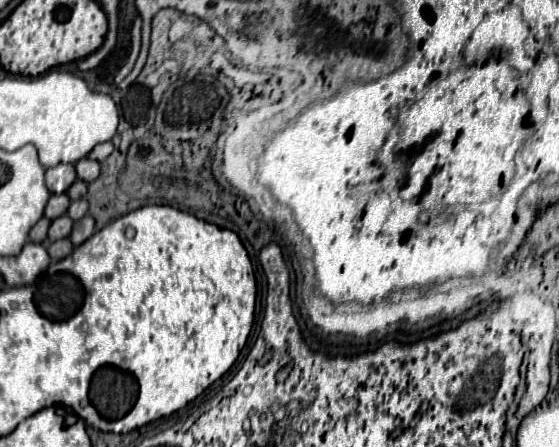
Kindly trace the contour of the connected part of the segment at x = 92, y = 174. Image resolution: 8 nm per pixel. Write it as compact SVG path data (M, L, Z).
M80 159L76 163L76 173L78 173L78 179L90 183L90 181L98 179L98 175L100 175L100 163L92 161L92 159Z

